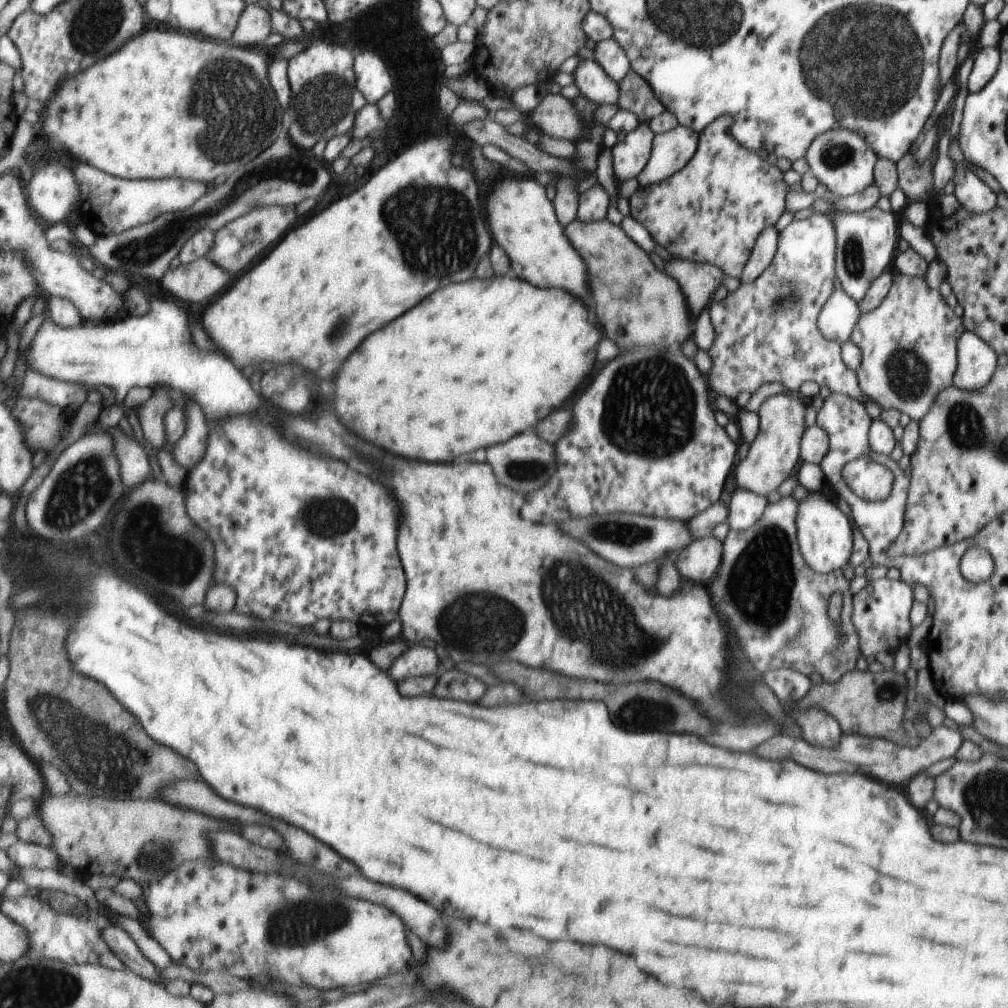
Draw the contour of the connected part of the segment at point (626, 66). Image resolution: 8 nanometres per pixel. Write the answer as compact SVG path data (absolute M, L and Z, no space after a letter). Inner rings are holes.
M613 38L598 42L594 53L594 60L615 83L619 84L631 72L632 66L626 52Z

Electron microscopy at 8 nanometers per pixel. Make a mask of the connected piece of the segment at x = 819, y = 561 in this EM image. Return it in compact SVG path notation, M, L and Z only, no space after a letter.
M820 491L799 503L797 542L800 544L802 557L815 572L827 574L842 568L852 556L852 528L848 518L825 498Z

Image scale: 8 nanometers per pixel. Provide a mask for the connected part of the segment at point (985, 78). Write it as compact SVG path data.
M982 47L982 50L976 54L972 66L968 89L970 93L976 93L989 85L997 74L1001 66L1001 52L998 48Z

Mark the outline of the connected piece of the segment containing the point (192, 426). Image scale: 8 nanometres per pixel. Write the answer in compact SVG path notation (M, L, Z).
M192 404L188 410L190 422L185 438L176 445L172 453L176 462L184 464L190 471L190 468L196 468L208 450L208 442L210 442L210 426L208 426L208 418L206 414L200 410L200 404Z

